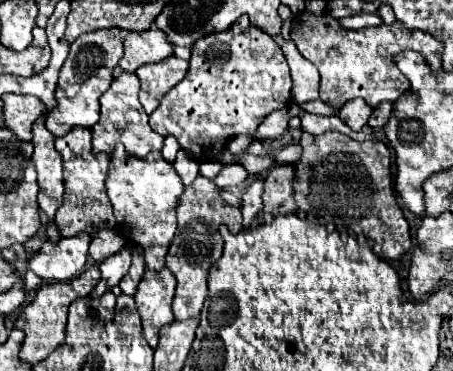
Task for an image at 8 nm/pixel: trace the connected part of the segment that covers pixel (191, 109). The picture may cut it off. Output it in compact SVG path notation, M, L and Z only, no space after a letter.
M242 16L232 28L196 40L188 76L160 100L160 108L150 114L150 126L162 136L176 136L194 160L220 160L228 138L252 134L270 112L290 104L290 90L290 68L282 48Z

